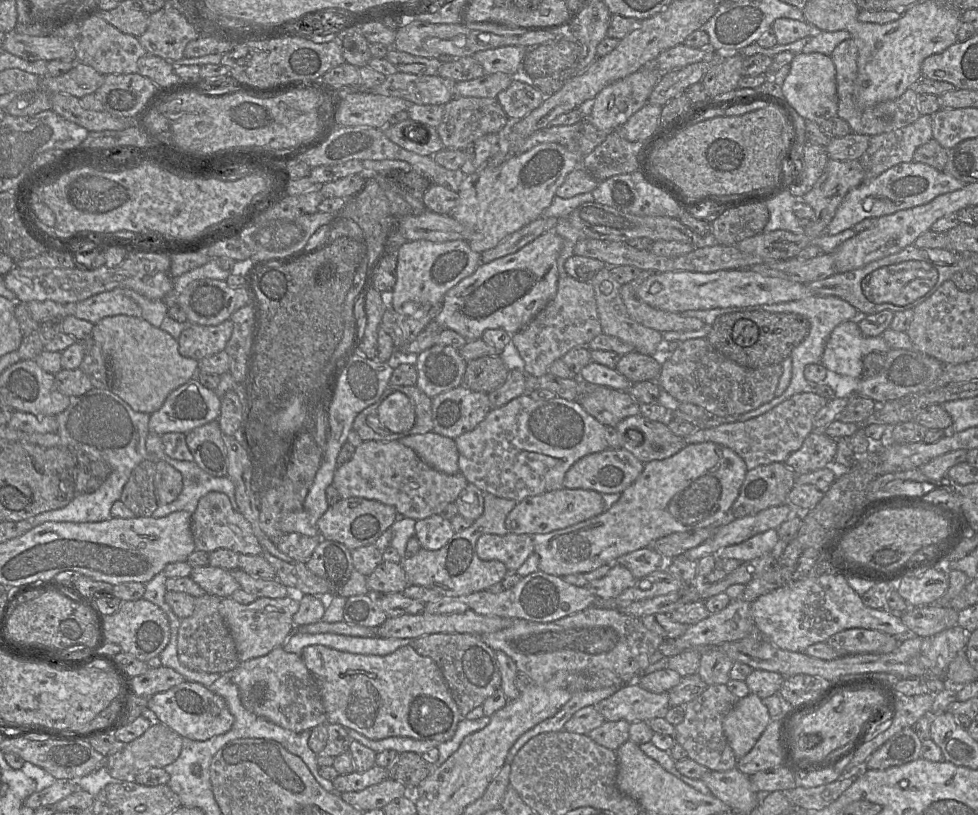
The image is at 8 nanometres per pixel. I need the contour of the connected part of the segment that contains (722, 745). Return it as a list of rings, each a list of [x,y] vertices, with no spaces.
[[[715,684],[708,685],[697,698],[684,705],[684,719],[674,726],[674,739],[685,749],[688,758],[711,771],[728,771],[736,767],[736,756],[723,731],[723,719],[736,700],[725,684]]]

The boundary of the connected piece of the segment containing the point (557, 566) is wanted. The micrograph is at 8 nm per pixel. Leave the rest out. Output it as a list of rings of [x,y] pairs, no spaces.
[[[713,442],[687,444],[669,458],[644,463],[638,478],[608,510],[563,529],[531,535],[534,553],[539,555],[539,571],[559,577],[590,572],[616,562],[623,555],[650,547],[654,541],[669,534],[719,525],[737,499],[747,471],[744,460],[737,453]]]

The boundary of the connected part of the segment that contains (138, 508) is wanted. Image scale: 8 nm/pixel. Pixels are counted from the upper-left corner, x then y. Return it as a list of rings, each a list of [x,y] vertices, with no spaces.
[[[144,460],[130,474],[123,487],[120,501],[136,517],[152,517],[158,507],[154,488],[155,462]]]

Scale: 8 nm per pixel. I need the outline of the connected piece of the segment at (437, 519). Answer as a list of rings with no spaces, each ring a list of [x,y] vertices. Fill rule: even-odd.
[[[439,514],[417,520],[415,523],[415,537],[421,548],[426,550],[442,548],[453,535],[450,521]]]

